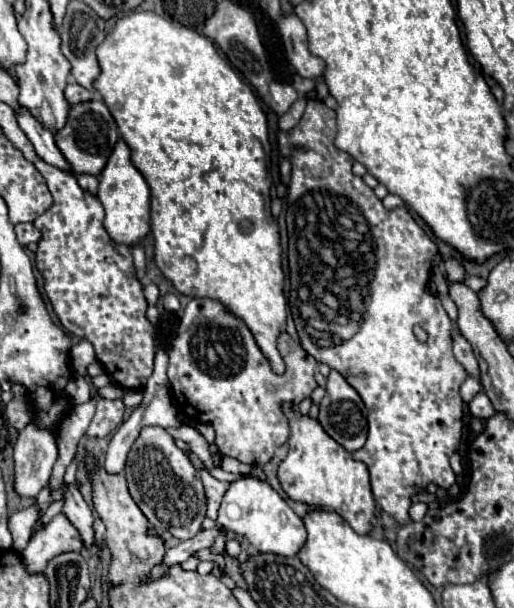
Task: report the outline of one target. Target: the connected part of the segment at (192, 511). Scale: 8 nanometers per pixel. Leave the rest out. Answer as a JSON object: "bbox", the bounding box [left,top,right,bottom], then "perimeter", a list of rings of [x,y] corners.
{"bbox":[125,426,207,540],"perimeter":[[[149,426],[141,430],[129,450],[125,474],[131,498],[157,530],[169,530],[169,534],[177,540],[193,538],[201,530],[201,522],[207,512],[203,482],[191,460],[173,444],[173,438],[163,428]]]}

